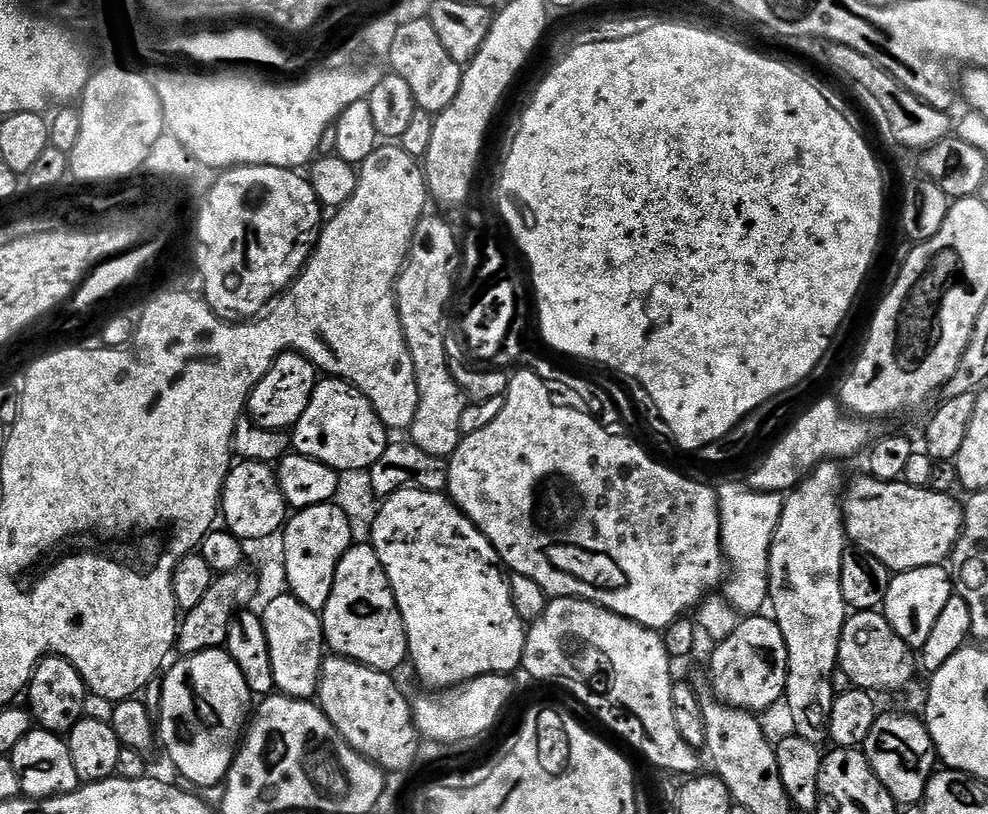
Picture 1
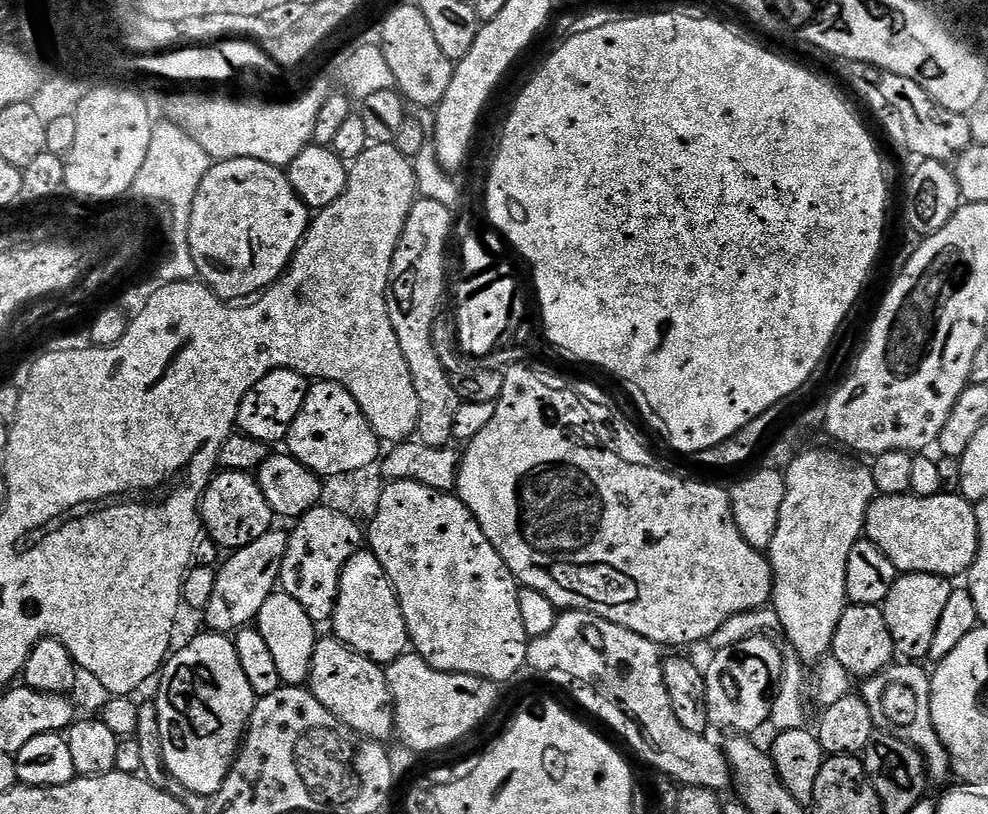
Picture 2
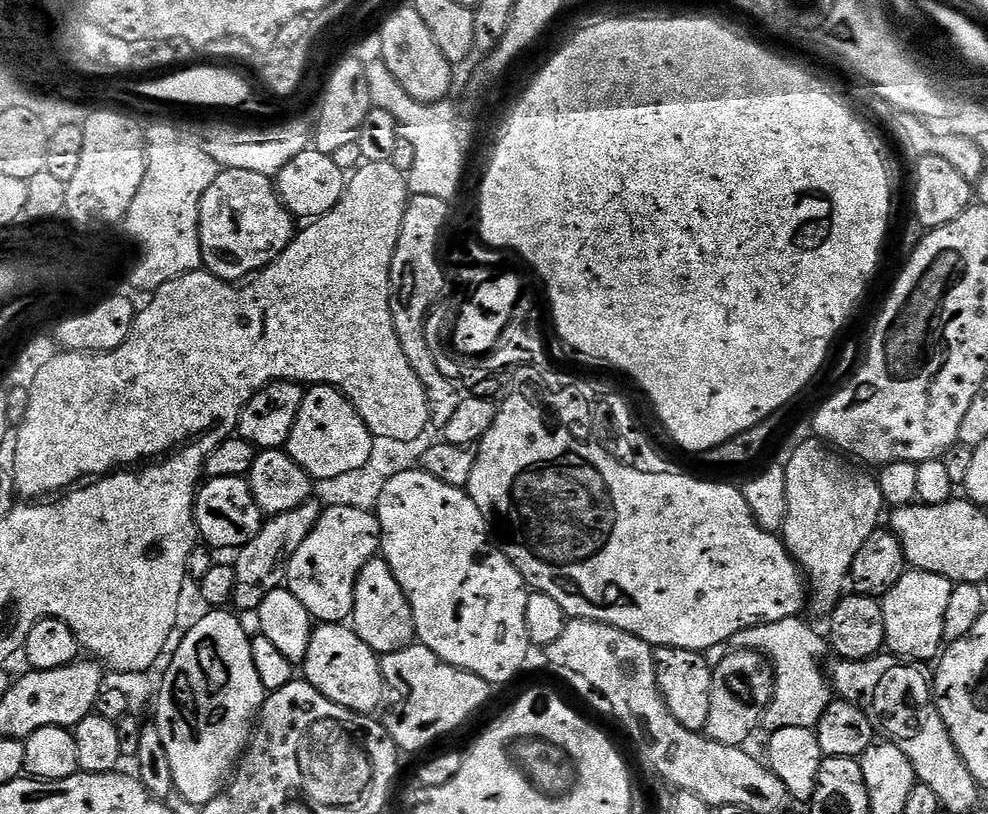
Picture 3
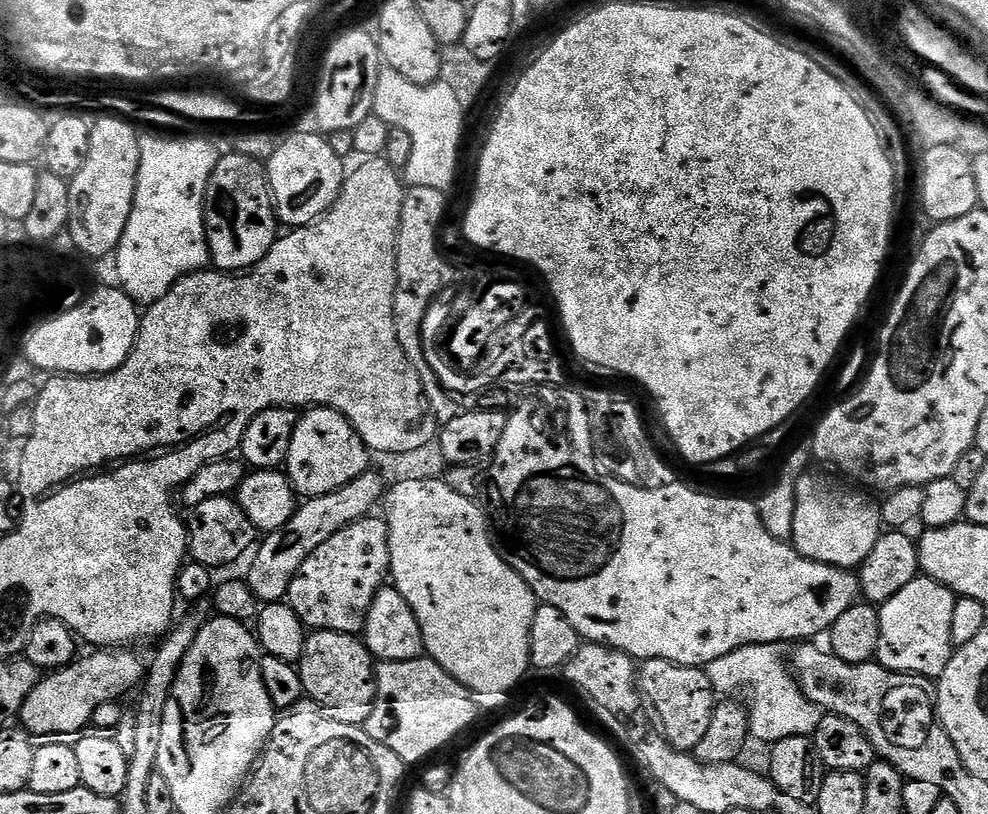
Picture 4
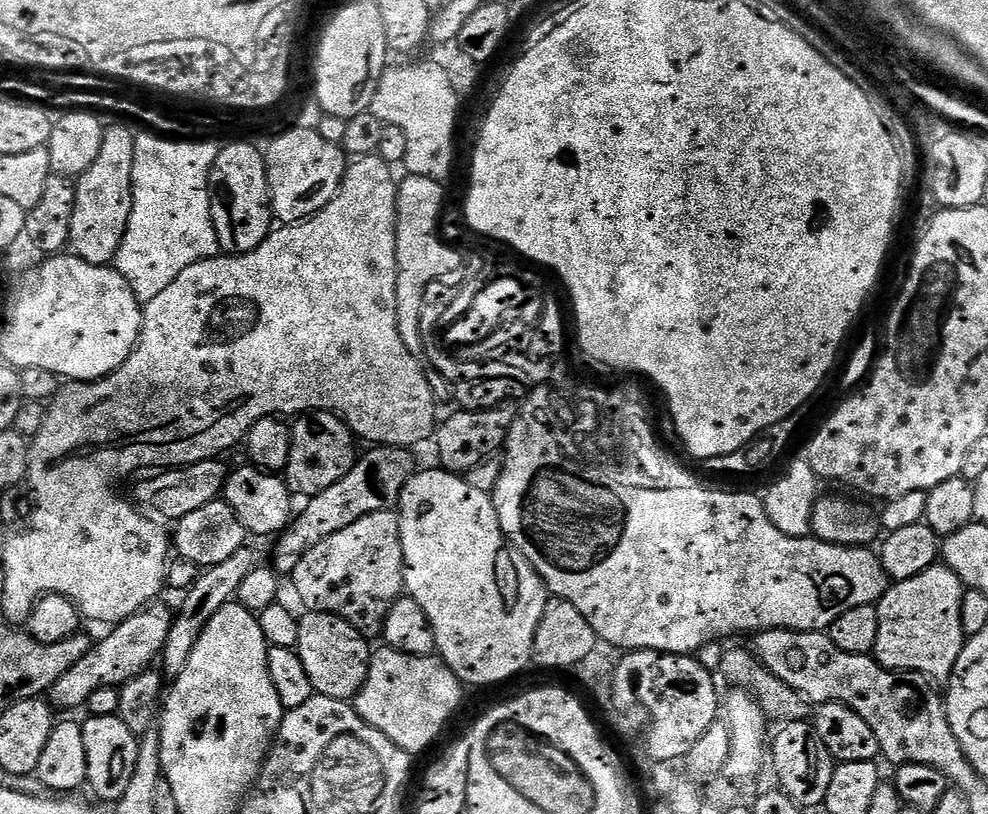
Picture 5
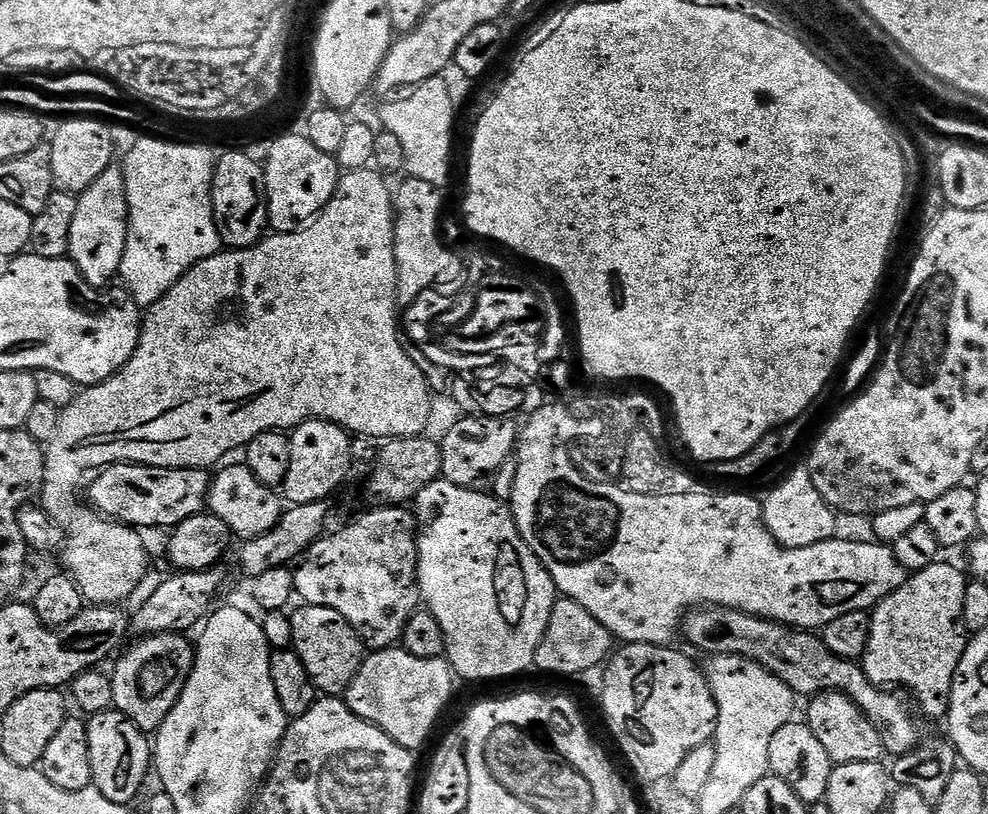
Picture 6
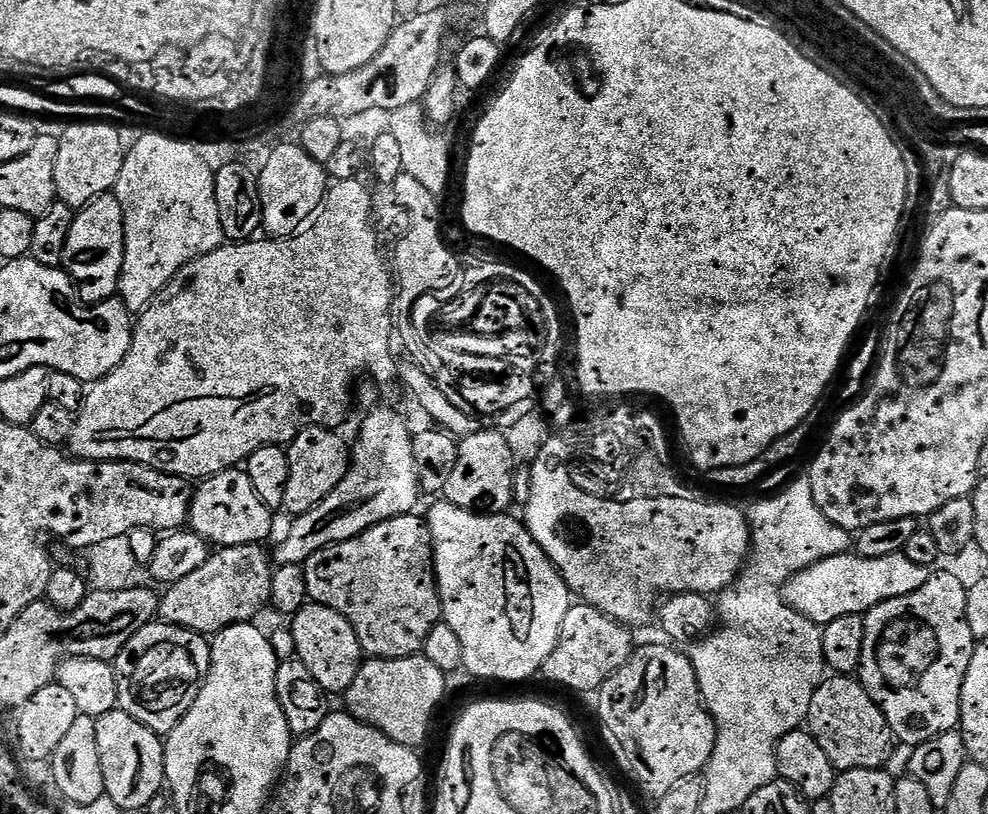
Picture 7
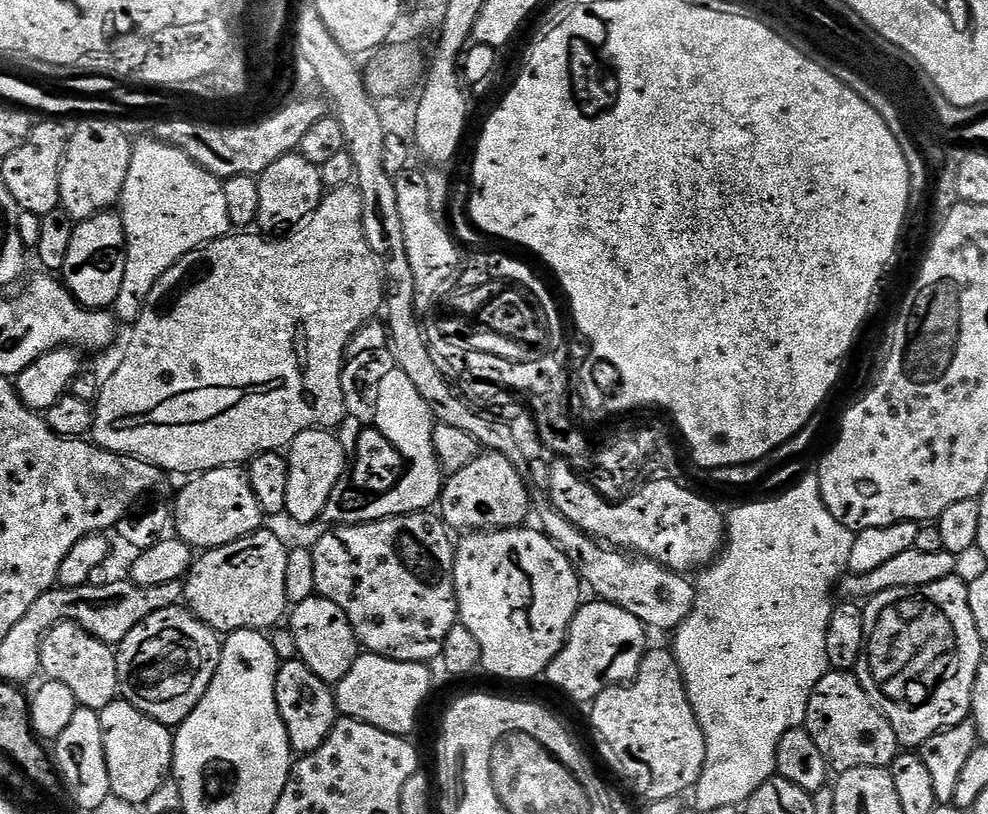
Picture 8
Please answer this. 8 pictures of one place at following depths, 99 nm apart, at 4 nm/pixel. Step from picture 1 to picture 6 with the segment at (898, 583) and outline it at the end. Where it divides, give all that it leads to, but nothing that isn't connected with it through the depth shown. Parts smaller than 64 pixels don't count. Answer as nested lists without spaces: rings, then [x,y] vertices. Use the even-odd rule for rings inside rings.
[[[937,562],[926,566],[926,570],[921,572],[913,572],[905,579],[902,586],[898,586],[898,590],[893,592],[881,600],[875,608],[871,609],[870,615],[872,618],[872,625],[870,626],[870,642],[868,643],[868,649],[864,651],[862,657],[862,667],[864,673],[868,675],[868,680],[872,684],[878,684],[881,686],[896,686],[892,684],[901,684],[904,688],[909,688],[910,691],[916,695],[916,700],[920,703],[920,708],[929,716],[932,720],[943,721],[948,714],[948,703],[952,697],[952,683],[956,677],[956,671],[958,670],[958,662],[962,658],[962,654],[966,650],[966,646],[969,642],[969,637],[966,635],[966,629],[964,627],[964,619],[962,618],[962,602],[966,598],[966,586],[968,580],[966,576],[963,576],[958,569],[952,564],[944,564],[945,562]]]

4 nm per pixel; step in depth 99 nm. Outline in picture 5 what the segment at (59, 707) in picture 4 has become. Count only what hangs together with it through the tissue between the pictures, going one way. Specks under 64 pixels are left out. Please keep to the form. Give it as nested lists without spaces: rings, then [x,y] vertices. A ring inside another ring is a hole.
[[[161,602],[135,612],[130,618],[121,620],[111,629],[112,632],[105,640],[100,640],[89,647],[88,652],[58,682],[54,682],[50,689],[50,700],[57,709],[76,708],[87,705],[90,694],[102,686],[119,686],[125,684],[132,676],[145,671],[152,659],[159,657],[164,650],[164,643],[170,634],[173,609],[168,609]]]

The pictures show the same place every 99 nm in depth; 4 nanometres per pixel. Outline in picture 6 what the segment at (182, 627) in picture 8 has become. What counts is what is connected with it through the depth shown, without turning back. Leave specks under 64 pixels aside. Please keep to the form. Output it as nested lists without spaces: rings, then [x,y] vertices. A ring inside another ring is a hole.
[[[163,632],[157,636],[137,639],[136,645],[110,672],[112,677],[112,702],[115,711],[134,722],[146,734],[155,733],[166,722],[170,710],[178,702],[182,690],[192,673],[194,644],[184,634]]]

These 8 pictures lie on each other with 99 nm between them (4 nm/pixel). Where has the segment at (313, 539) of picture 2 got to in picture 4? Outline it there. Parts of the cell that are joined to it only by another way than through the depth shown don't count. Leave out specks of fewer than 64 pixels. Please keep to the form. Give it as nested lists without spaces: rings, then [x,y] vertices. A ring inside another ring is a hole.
[[[369,514],[338,530],[306,558],[298,574],[294,574],[286,600],[305,625],[340,628],[345,625],[344,620],[359,621],[367,616],[390,572],[388,521],[377,516]]]

